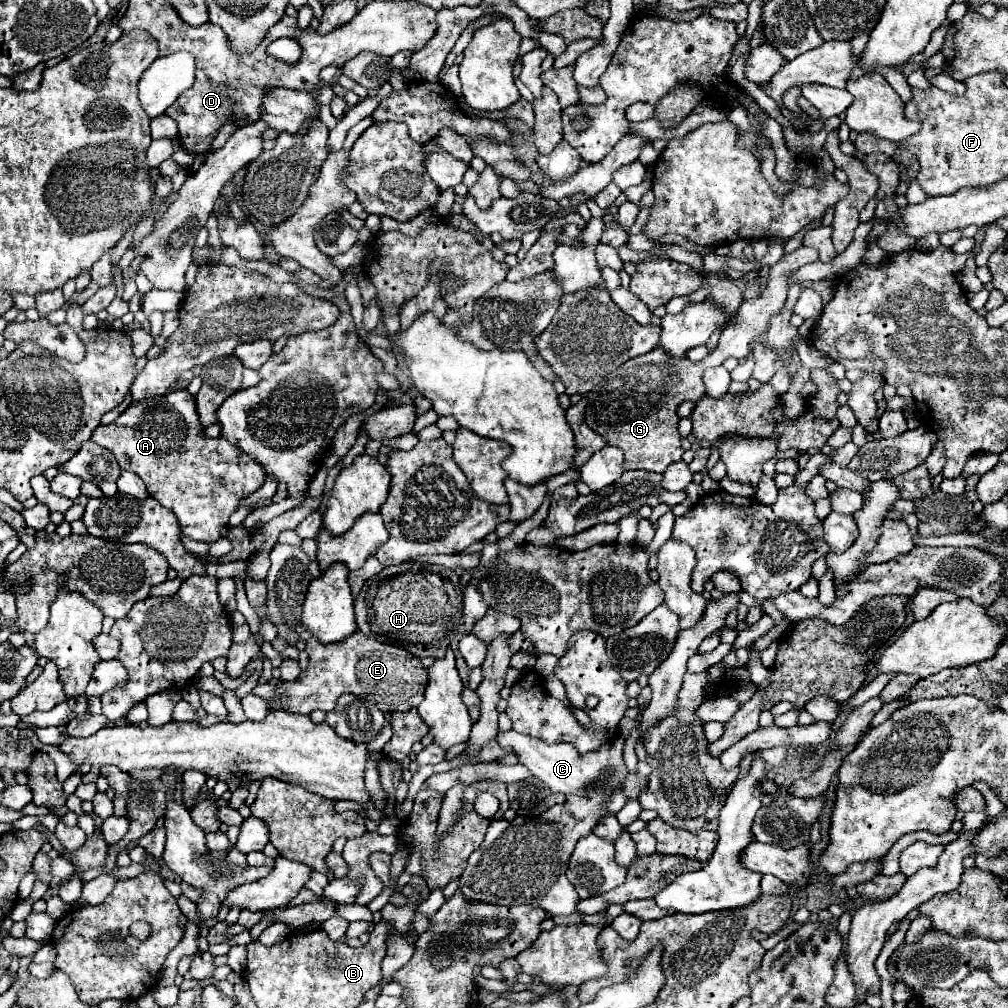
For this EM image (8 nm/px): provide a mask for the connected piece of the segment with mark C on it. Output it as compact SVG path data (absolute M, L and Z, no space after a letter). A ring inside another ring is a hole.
M515 730L499 732L497 742L501 748L511 748L511 752L519 758L519 764L523 764L535 778L545 782L551 792L561 792L561 794L583 794L583 788L589 784L607 784L613 788L619 788L623 782L625 792L629 798L637 798L641 790L645 790L647 782L639 774L629 774L625 764L623 764L623 738L613 740L611 744L599 748L597 752L587 752L579 754L577 748L569 742L557 742L557 744L547 744L541 738L533 738L527 734L519 734Z

